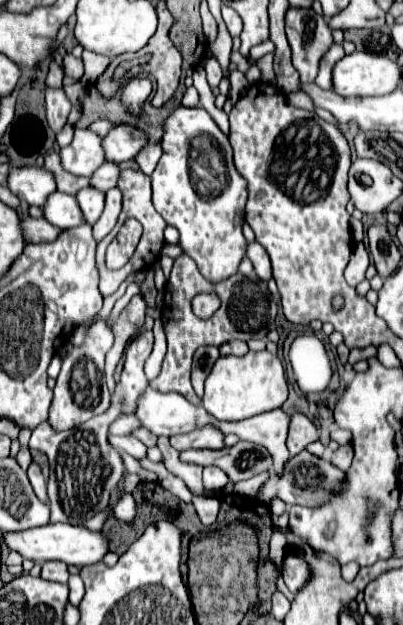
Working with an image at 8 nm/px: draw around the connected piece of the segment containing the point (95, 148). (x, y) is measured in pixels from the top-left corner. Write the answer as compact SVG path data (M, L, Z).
M76 129L70 145L58 151L62 167L72 175L90 177L98 165L104 163L102 157L102 137L88 129Z

